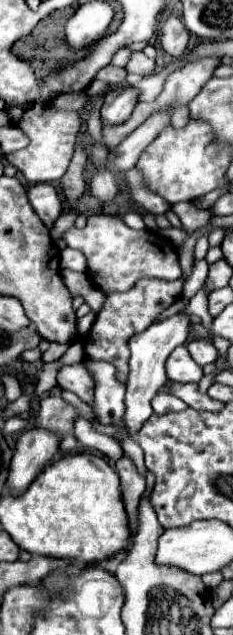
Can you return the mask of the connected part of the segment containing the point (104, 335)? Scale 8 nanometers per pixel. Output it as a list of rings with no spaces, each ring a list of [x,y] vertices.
[[[141,280],[137,282],[137,286],[133,290],[127,292],[111,292],[107,294],[103,308],[97,312],[97,320],[89,332],[89,340],[85,344],[85,354],[89,360],[107,360],[111,364],[117,366],[117,376],[121,378],[121,382],[125,382],[127,378],[127,360],[129,360],[129,348],[127,348],[127,340],[129,336],[143,332],[145,328],[149,328],[157,316],[169,308],[173,302],[177,302],[181,298],[181,286],[183,280],[173,280],[173,282],[163,282],[163,280]]]

